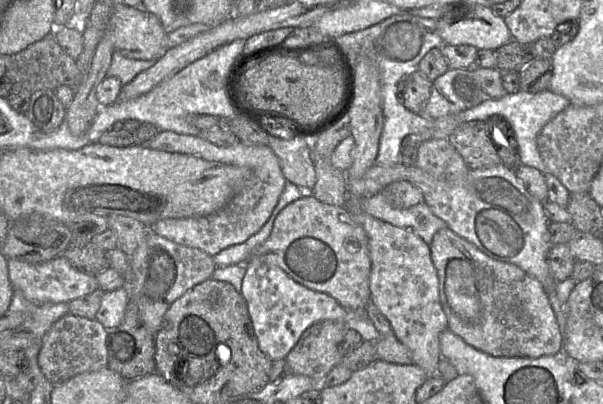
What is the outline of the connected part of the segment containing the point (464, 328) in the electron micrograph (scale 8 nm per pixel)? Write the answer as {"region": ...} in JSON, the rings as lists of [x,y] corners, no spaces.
{"region":[[[445,227],[437,231],[430,244],[430,253],[432,262],[436,268],[439,279],[439,294],[440,302],[447,318],[447,329],[462,338],[466,343],[473,346],[477,350],[497,357],[523,357],[523,358],[538,358],[541,356],[559,356],[563,354],[563,333],[557,321],[556,314],[550,303],[548,294],[545,292],[542,284],[533,276],[527,274],[518,266],[494,260],[475,245],[460,237],[449,228]]]}

